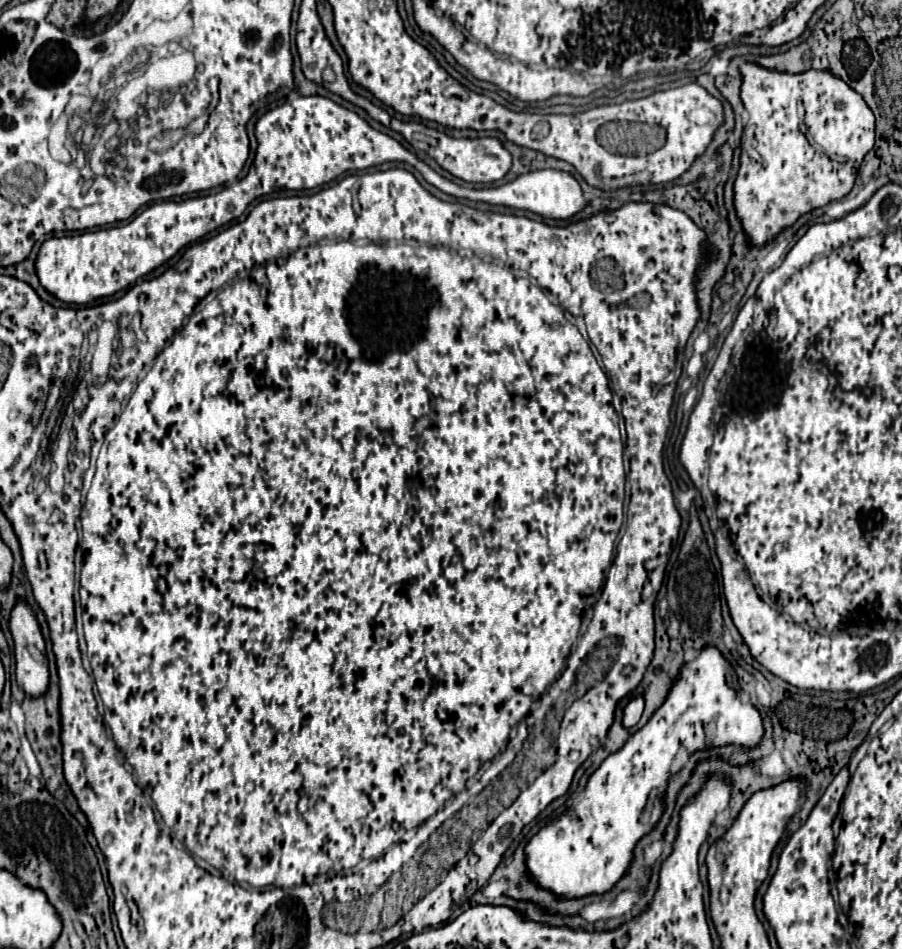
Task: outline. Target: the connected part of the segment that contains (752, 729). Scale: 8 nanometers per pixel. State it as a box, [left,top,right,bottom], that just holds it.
[524,647,762,899]

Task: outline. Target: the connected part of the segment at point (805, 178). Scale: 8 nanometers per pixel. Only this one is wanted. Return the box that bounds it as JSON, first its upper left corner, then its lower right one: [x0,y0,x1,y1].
[734,61,876,249]

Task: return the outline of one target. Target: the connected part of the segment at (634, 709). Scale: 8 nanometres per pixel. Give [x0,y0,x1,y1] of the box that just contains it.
[622,697,644,727]

